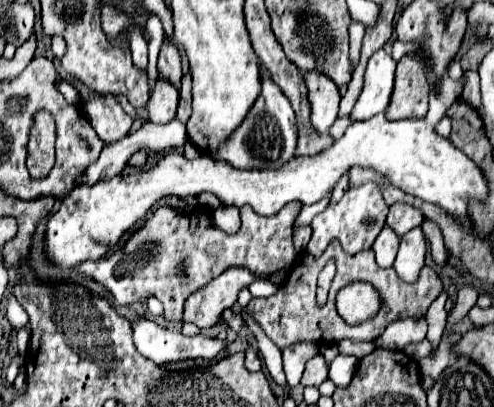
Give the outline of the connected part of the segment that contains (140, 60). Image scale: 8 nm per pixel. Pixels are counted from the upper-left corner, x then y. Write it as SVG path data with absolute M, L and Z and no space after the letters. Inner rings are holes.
M130 27L128 33L130 33L130 47L132 47L134 67L146 71L146 65L148 65L148 43L142 37L142 31L138 27Z

